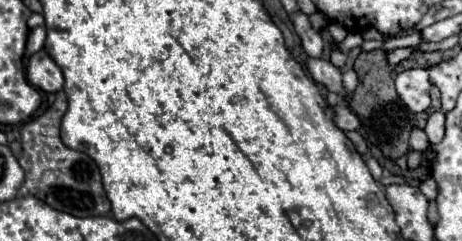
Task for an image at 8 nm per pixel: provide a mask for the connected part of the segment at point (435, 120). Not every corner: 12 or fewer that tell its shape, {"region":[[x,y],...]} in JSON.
{"region":[[429,115],[425,133],[431,143],[439,143],[445,133],[445,115]]}

